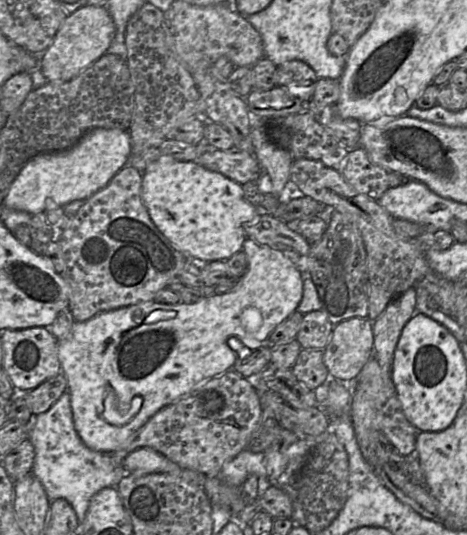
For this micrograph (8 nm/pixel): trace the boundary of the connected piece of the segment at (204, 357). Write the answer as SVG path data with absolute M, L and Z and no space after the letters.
M252 238L245 239L242 250L247 258L247 270L240 278L238 287L233 291L204 297L192 304L179 302L178 304L170 305L158 302L143 302L116 310L101 312L87 321L74 322L69 336L64 340L58 341L58 358L61 364L61 373L65 376L68 384L67 391L70 394L74 428L88 448L103 453L124 450L135 438L135 434L139 429L160 409L187 396L203 382L233 369L235 362L239 358L239 354L230 347L230 338L237 338L245 347L251 350L260 348L263 344L267 343L272 331L297 310L303 294L303 274L296 268L294 263L281 251L273 249L268 245L260 244Z

